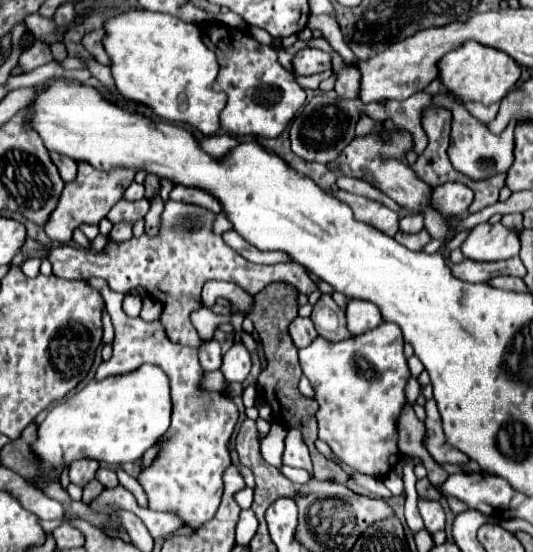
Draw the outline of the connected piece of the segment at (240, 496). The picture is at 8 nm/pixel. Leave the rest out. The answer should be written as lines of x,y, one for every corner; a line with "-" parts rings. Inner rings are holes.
245,487
245,489
237,491
237,493
235,493
235,501
237,501
237,505
239,505
241,509
249,509
251,503
253,503
253,489
251,489
251,487

